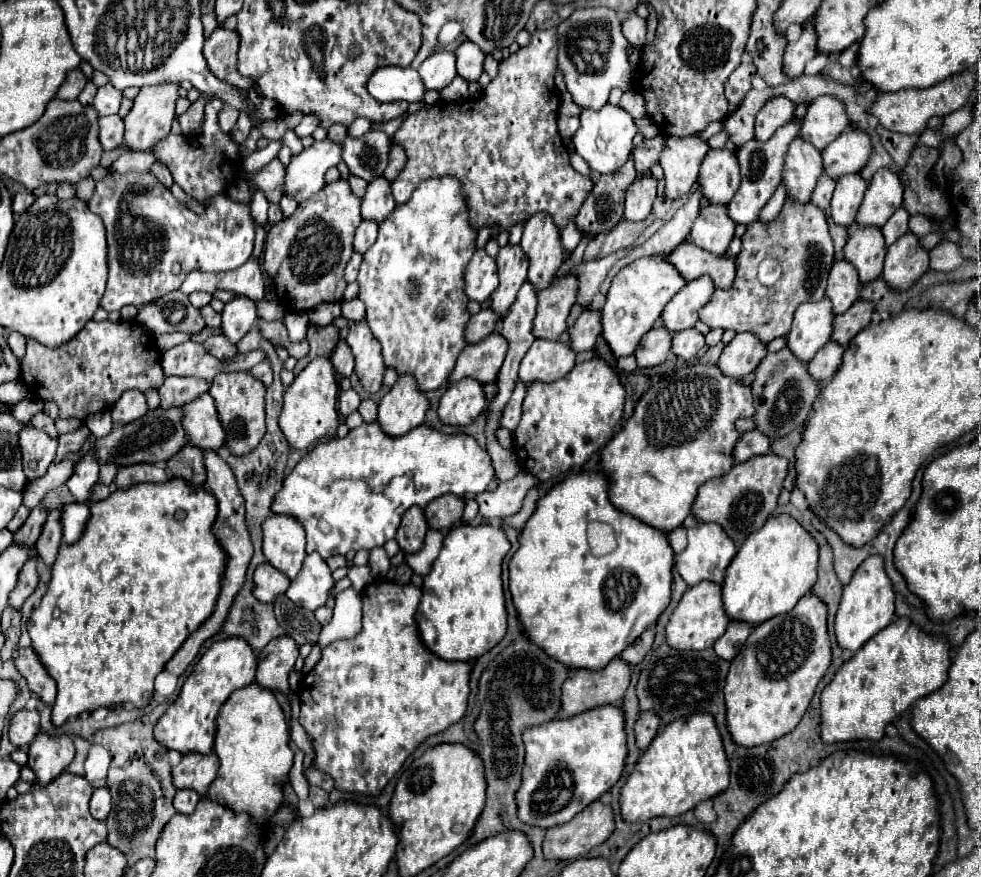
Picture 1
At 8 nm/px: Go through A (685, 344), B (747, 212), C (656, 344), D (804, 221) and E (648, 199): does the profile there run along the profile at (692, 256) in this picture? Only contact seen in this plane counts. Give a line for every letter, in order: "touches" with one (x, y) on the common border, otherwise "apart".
A: apart
B: apart
C: apart
D: touches (733, 278)
E: apart

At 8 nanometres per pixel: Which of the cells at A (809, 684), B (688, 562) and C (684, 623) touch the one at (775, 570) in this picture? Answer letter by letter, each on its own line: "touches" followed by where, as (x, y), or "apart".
A: touches (784, 612)
B: touches (728, 565)
C: touches (723, 604)

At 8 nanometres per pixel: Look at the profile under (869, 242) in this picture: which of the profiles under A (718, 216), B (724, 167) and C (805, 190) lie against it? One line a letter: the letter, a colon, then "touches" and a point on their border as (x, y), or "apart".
A: apart
B: apart
C: apart

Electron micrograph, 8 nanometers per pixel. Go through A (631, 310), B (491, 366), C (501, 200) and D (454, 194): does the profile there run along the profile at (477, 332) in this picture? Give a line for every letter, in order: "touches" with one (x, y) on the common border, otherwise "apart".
A: apart
B: touches (481, 339)
C: apart
D: touches (465, 330)

